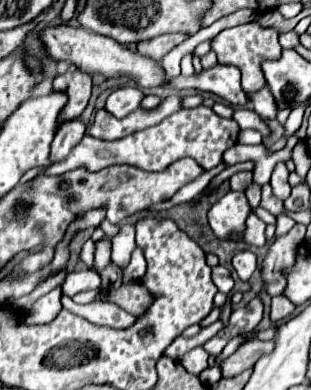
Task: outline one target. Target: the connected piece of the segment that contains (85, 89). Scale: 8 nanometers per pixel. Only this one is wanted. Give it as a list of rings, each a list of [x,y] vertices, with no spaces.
[[[71,66],[65,74],[55,76],[53,80],[53,90],[55,92],[65,92],[67,94],[67,104],[63,106],[57,124],[65,124],[67,120],[73,120],[77,116],[81,116],[81,112],[85,110],[89,96],[91,96],[91,76],[77,70],[75,66]]]

